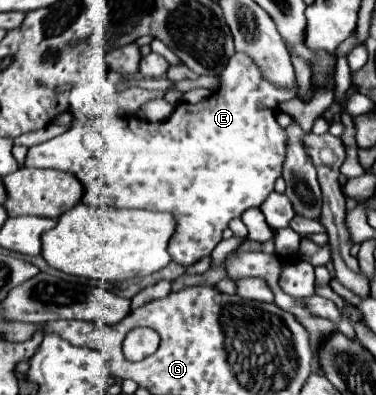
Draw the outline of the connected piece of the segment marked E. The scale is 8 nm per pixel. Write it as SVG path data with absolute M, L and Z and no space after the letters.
M235 52L221 72L221 86L209 98L201 100L201 106L181 102L165 122L145 122L133 116L75 120L61 136L29 148L25 166L55 168L75 174L85 186L83 204L89 206L109 204L117 208L171 212L177 220L177 232L169 242L169 254L173 262L191 266L211 254L233 218L239 218L247 208L261 206L273 192L273 184L283 170L287 148L285 128L275 120L279 112L277 104L295 98L297 92L297 84L293 88L281 88L269 82L249 54Z

